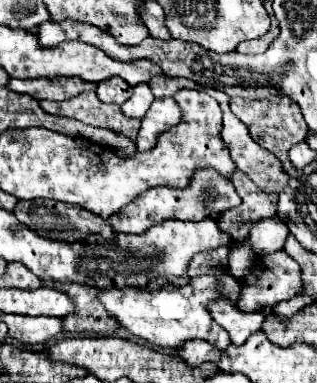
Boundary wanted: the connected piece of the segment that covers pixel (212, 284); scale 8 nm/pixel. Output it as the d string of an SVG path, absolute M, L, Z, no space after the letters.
M230 274L222 276L194 276L188 286L172 288L164 286L158 292L146 292L142 288L122 288L122 290L104 290L100 294L106 310L134 336L144 338L146 342L160 348L182 348L188 340L208 340L220 350L230 346L228 332L208 314L208 304L216 302L216 298L228 298L238 308L242 284L234 280Z

